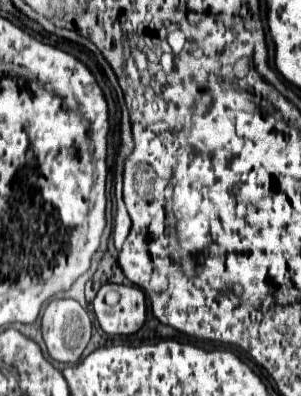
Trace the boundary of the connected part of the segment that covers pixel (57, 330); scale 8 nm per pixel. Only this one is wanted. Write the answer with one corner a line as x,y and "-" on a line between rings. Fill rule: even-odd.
54,298
42,314
42,336
52,360
78,362
90,342
92,322
88,312
72,298

